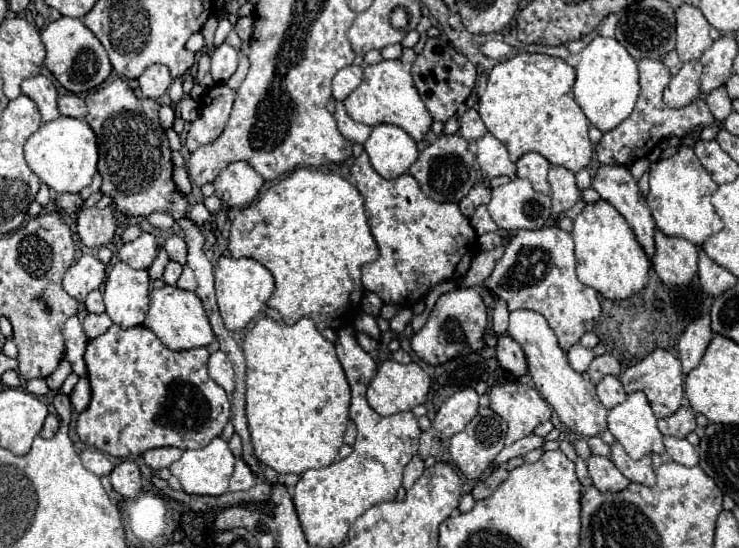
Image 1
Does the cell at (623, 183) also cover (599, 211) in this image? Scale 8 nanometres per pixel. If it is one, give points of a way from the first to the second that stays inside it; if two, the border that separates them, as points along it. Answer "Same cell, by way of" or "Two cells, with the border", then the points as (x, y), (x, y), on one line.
Two cells, with the border (601, 199), (607, 200), (609, 204), (612, 204), (623, 215), (623, 218), (627, 220), (633, 232), (635, 232), (637, 242), (642, 246)

